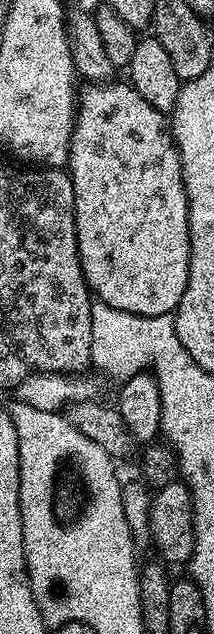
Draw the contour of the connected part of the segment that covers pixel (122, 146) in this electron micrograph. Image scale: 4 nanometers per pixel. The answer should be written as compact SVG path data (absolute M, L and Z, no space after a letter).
M125 81L86 84L76 98L68 173L74 185L74 231L78 259L91 295L113 310L136 316L173 315L188 284L190 221L182 165L163 111L152 108Z

